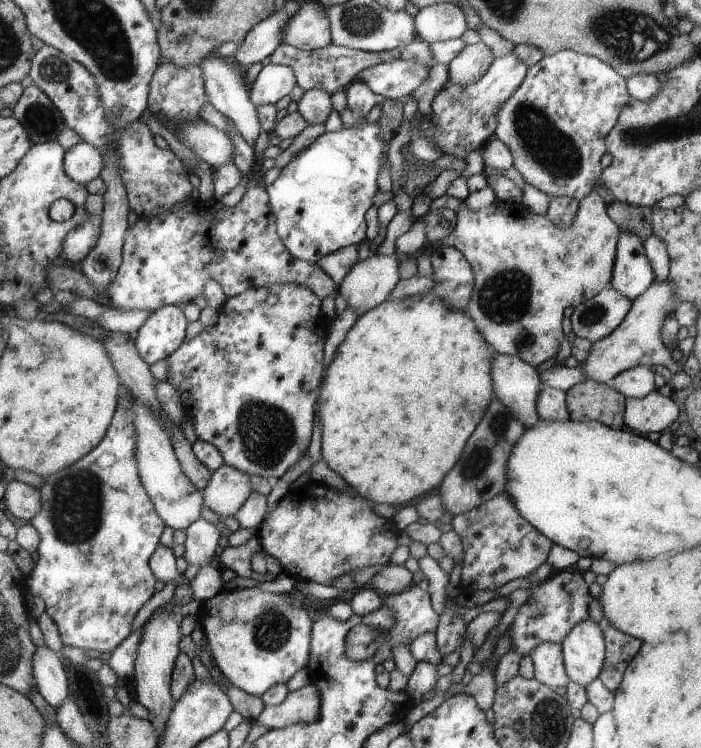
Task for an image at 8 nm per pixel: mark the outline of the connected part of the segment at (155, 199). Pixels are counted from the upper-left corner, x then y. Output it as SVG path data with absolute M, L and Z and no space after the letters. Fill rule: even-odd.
M142 120L135 121L126 131L117 137L119 152L122 158L121 172L128 192L129 209L139 217L150 217L162 209L177 209L190 199L193 186L190 183L190 171L170 149L160 149L154 142L154 136Z

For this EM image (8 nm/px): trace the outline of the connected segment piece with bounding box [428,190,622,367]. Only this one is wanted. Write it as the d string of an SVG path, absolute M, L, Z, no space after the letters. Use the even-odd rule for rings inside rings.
M594 190L579 201L576 218L574 218L569 225L558 225L554 220L548 218L548 216L534 215L532 212L529 212L523 203L506 203L499 200L478 211L469 210L465 208L463 204L460 209L454 212L457 215L457 224L454 231L444 237L443 240L440 240L438 244L430 243L428 252L434 251L439 247L453 247L464 254L466 261L469 262L470 266L473 268L474 274L476 274L476 284L466 314L474 322L474 325L477 326L478 332L481 333L481 336L484 337L485 342L492 348L493 352L502 355L516 356L534 367L540 366L540 364L546 362L548 358L552 358L552 356L558 352L560 340L562 340L562 336L564 336L564 332L562 332L564 310L566 310L568 306L578 308L580 304L586 303L590 298L597 296L601 291L605 291L606 288L610 287L612 284L613 268L618 252L619 237L622 232L620 226L609 216L608 205L604 201L604 198Z

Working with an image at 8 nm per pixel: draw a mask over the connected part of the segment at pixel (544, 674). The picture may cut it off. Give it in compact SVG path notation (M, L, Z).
M542 642L529 656L533 661L536 681L548 685L549 688L566 687L571 682L560 643Z

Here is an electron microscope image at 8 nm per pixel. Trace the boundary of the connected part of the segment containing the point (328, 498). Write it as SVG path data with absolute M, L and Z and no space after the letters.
M311 480L302 487L290 490L278 507L262 522L259 534L259 543L268 555L278 559L282 564L284 573L299 581L315 581L328 585L338 576L347 571L370 567L388 565L392 552L397 550L394 522L391 519L378 516L372 509L372 503L364 501L352 488L350 491L340 492L326 483Z

